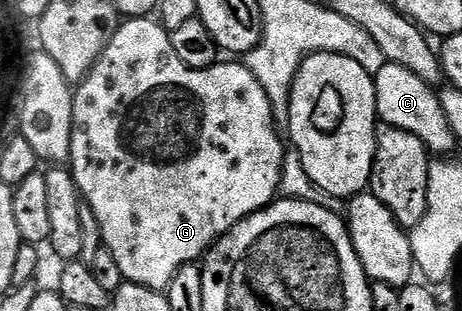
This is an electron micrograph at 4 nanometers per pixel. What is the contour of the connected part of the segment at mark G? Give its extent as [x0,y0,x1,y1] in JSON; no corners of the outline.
[68,18,288,290]

